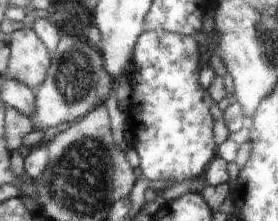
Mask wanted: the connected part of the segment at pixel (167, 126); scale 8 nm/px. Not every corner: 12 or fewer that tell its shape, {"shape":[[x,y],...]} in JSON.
{"shape":[[142,32],[127,119],[149,181],[217,156],[194,36]]}

